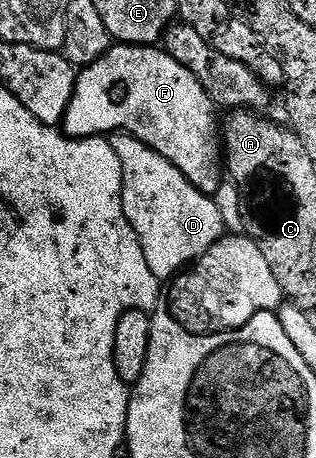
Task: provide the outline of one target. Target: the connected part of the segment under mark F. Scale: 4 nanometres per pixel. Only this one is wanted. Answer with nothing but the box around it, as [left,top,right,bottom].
[64,45,224,196]

